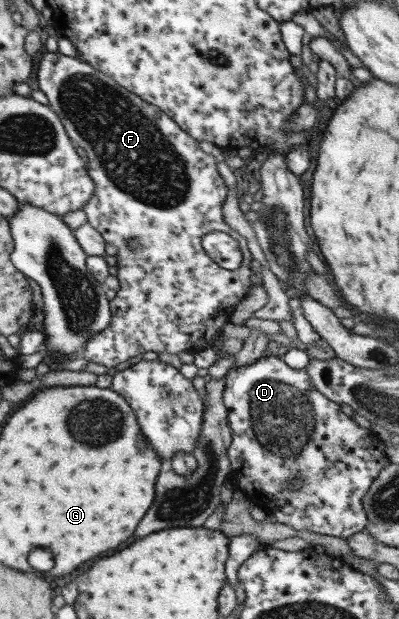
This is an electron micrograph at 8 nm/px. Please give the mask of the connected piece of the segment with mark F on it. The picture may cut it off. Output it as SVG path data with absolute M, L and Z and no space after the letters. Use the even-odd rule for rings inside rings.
M58 52L44 54L40 66L38 66L38 88L48 97L49 107L60 117L60 122L64 125L65 132L72 140L75 147L82 147L87 155L88 175L92 177L92 182L96 185L94 196L84 204L83 211L87 214L87 222L90 223L104 238L105 242L116 246L118 253L118 281L120 281L120 289L117 291L114 299L110 301L110 311L112 311L112 322L108 328L104 328L102 332L96 333L84 346L82 356L86 359L102 364L106 368L120 368L127 364L129 358L134 358L138 354L145 352L168 352L170 354L180 354L184 350L190 352L198 352L204 349L211 349L214 342L221 337L224 324L229 322L229 317L235 306L244 298L246 298L251 289L250 264L252 262L252 254L248 251L246 238L241 236L236 230L232 229L222 215L222 205L226 202L226 194L228 189L224 183L224 177L218 173L218 161L214 156L203 152L200 149L199 142L192 138L190 134L181 130L172 120L171 116L162 112L160 108L153 104L144 102L140 97L130 92L127 88L118 85L110 76L104 75L102 72L95 70L86 62L64 56ZM220 231L226 232L232 238L236 239L240 251L242 251L242 262L235 271L229 271L220 268L208 253L204 251L201 245L202 237L210 232Z

